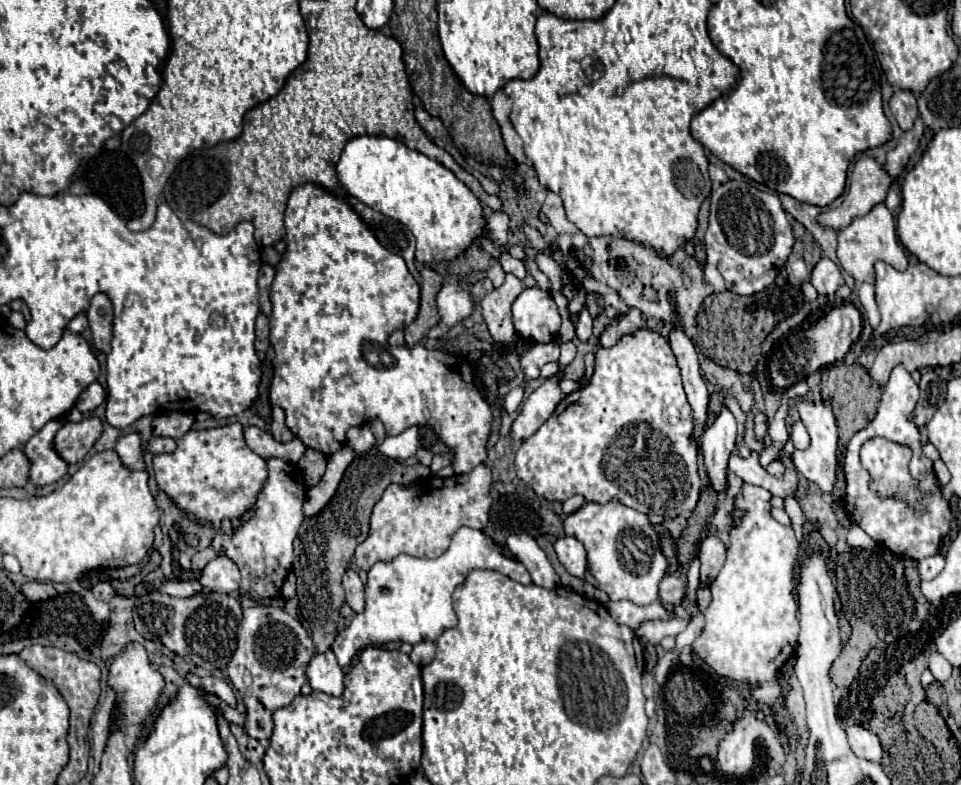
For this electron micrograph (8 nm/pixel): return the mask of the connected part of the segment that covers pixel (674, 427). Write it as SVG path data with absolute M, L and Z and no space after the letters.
M640 328L624 334L614 346L596 352L590 382L568 394L538 428L536 436L522 442L514 466L516 474L520 472L518 478L547 501L564 502L574 494L582 494L588 502L610 502L616 498L642 514L654 512L670 518L692 512L698 502L698 444L692 438L692 430L692 408L688 406L680 368L668 340L650 328Z

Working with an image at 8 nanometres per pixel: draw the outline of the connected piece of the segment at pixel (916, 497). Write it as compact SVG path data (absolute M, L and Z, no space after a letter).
M870 438L860 448L860 460L862 466L870 473L870 488L882 498L898 498L912 506L916 512L922 510L922 494L918 488L918 482L912 478L908 470L908 462L912 458L912 450L904 444L890 442L886 438Z

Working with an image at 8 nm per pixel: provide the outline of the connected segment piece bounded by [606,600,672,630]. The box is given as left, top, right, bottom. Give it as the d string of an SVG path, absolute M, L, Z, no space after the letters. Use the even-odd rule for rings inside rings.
M620 600L620 602L608 602L606 608L618 624L626 624L632 630L636 630L644 620L650 618L664 618L664 620L672 618L672 614L668 614L660 602L650 606L636 606L628 600Z

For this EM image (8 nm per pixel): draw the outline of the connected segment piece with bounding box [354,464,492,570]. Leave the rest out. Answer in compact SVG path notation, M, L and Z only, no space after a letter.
M480 464L472 472L462 474L462 480L458 476L428 476L412 482L412 486L388 486L380 502L376 502L372 508L368 538L356 548L354 554L356 566L370 570L376 562L390 562L398 554L436 558L448 548L454 532L460 526L484 530L492 504L490 484L492 472L486 464Z

